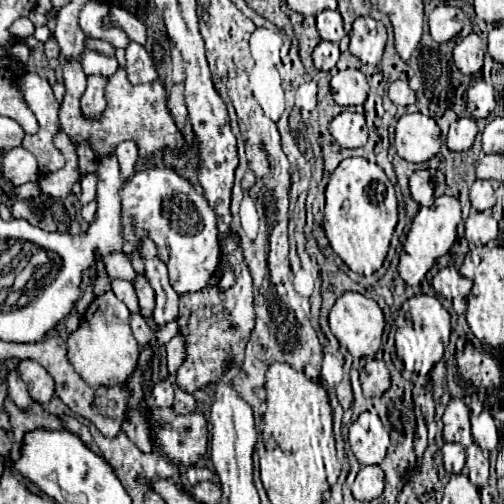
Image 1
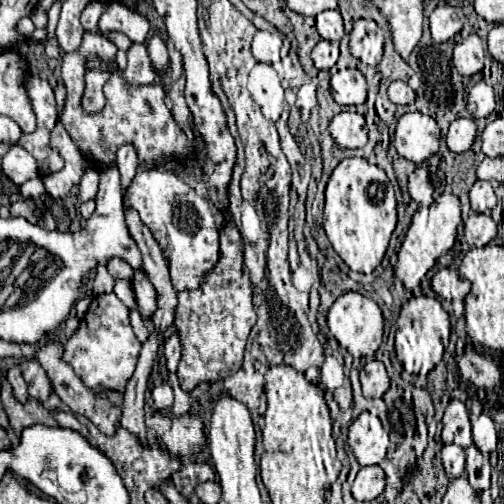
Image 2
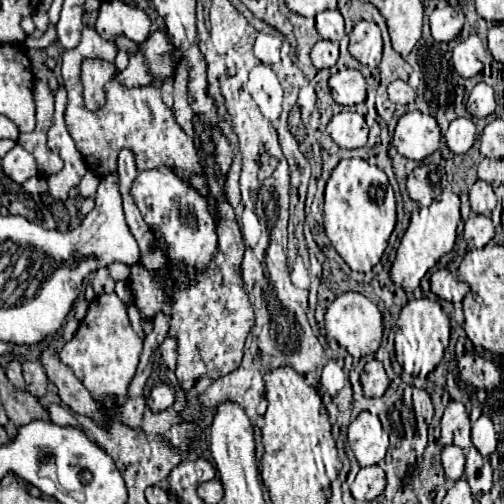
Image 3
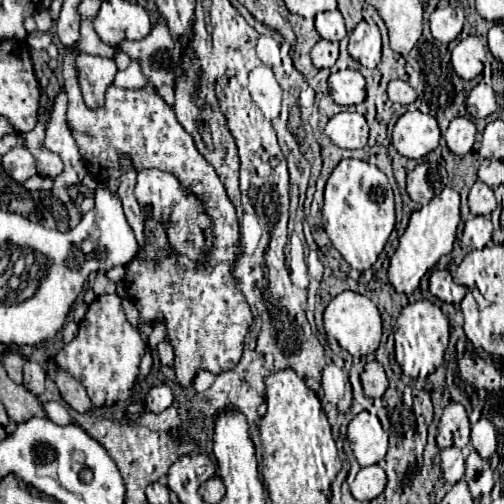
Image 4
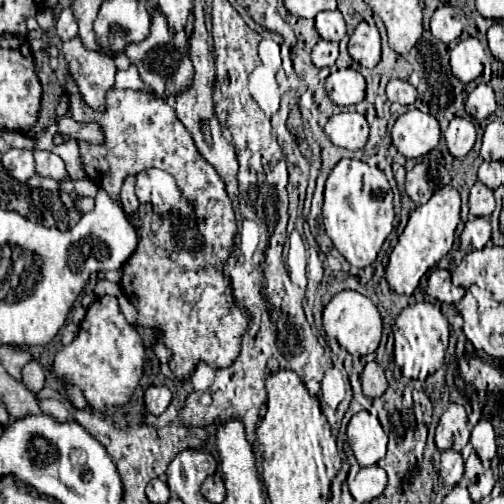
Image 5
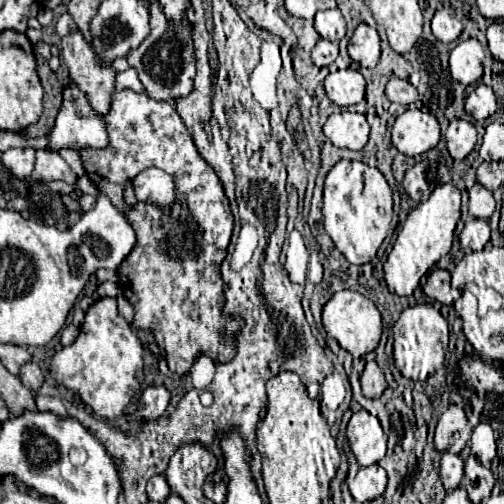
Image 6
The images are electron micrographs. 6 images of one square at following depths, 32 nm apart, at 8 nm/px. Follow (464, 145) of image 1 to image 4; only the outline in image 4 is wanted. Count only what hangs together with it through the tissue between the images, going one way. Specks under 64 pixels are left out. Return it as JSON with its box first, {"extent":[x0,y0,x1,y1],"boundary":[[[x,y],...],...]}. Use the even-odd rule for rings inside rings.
{"extent":[446,118,476,154],"boundary":[[[454,118],[446,130],[446,144],[454,154],[468,154],[476,140],[476,126],[468,118]]]}

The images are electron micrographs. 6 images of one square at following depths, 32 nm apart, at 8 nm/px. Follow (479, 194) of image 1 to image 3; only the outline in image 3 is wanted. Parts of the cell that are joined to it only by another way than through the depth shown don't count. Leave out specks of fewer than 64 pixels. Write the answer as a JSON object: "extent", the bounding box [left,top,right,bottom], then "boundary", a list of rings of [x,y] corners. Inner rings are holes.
{"extent":[470,180,496,214],"boundary":[[[478,180],[470,188],[470,208],[476,214],[488,214],[496,208],[496,196],[494,196],[494,190],[488,182]]]}

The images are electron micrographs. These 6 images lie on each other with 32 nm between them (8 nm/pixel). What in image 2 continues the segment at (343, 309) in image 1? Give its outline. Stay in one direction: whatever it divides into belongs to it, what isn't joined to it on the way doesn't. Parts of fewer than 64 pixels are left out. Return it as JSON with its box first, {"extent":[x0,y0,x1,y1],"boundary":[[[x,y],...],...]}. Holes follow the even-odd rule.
{"extent":[328,292,384,358],"boundary":[[[346,292],[332,304],[328,312],[328,328],[330,328],[330,334],[338,340],[338,344],[346,348],[354,358],[374,356],[382,344],[382,332],[384,332],[382,310],[374,300],[358,292]]]}

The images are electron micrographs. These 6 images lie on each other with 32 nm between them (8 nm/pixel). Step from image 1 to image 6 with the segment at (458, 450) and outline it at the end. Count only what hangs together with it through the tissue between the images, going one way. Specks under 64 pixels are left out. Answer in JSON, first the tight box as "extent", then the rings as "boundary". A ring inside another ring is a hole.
{"extent":[440,452,464,490],"boundary":[[[444,452],[442,462],[440,462],[440,480],[446,490],[458,488],[464,476],[464,460],[458,454]]]}

